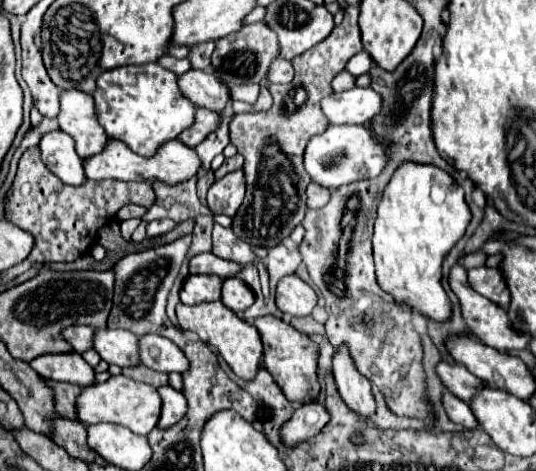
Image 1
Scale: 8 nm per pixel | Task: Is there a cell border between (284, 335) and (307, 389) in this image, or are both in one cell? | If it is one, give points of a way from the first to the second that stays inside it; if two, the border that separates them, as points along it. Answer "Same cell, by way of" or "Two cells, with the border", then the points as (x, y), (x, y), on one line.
Same cell, by way of (294, 360), (302, 386)

